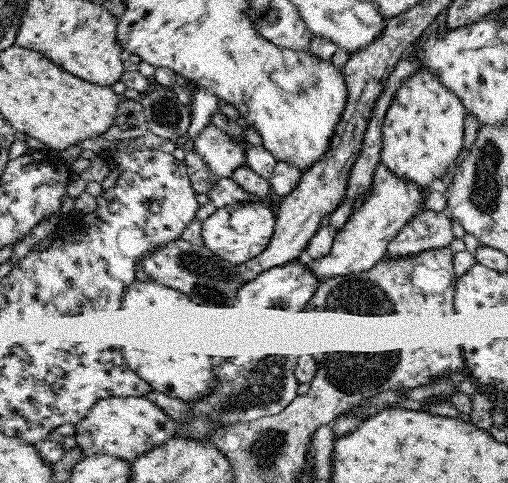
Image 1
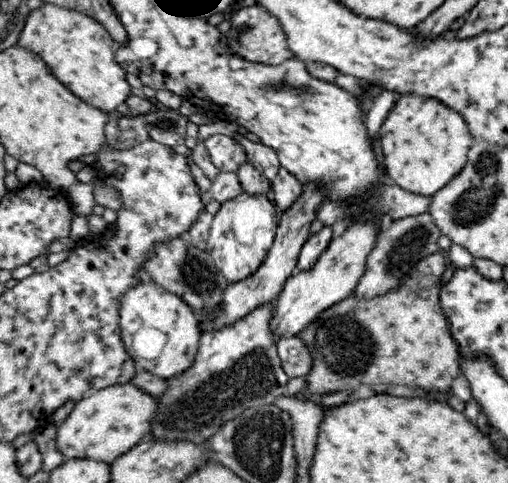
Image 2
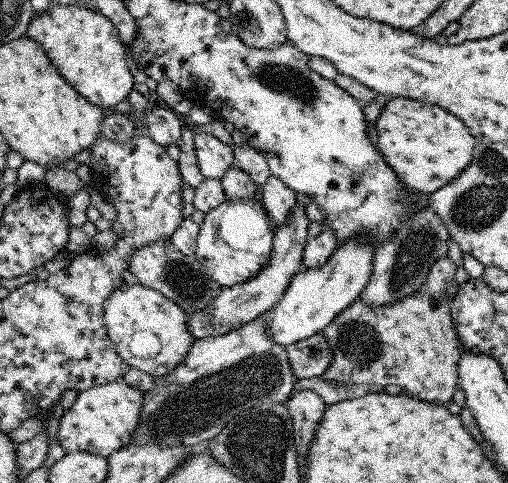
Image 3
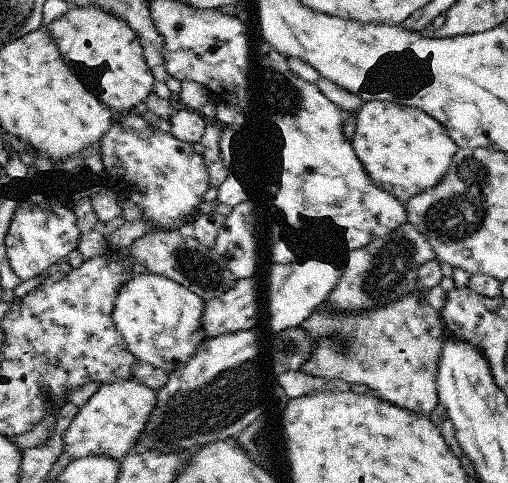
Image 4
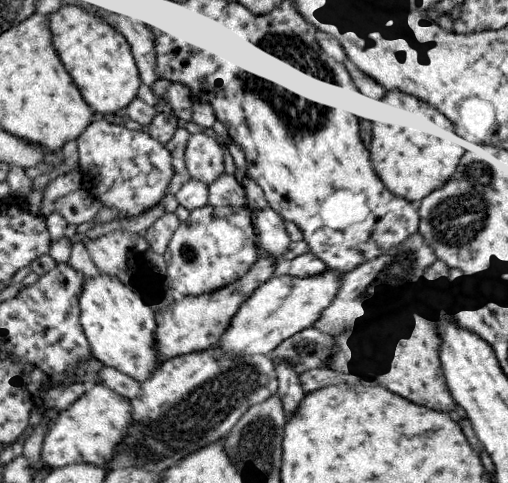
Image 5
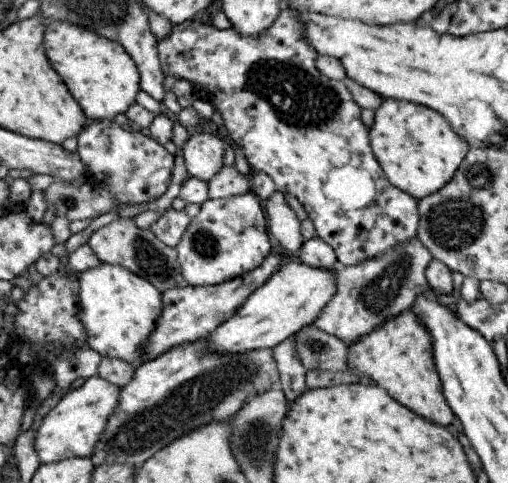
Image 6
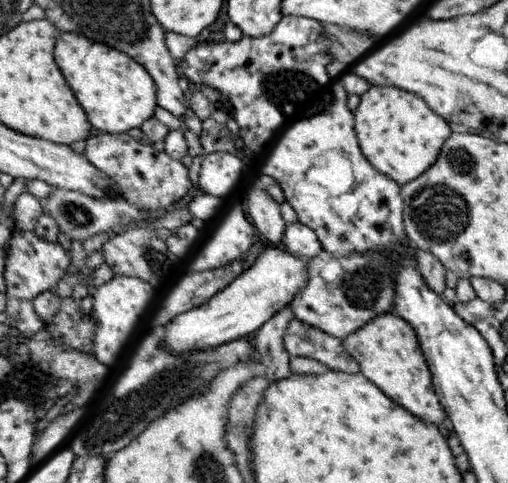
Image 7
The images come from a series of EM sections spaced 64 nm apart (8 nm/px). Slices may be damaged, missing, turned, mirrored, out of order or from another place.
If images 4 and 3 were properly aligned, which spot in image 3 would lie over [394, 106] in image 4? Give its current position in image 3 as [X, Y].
[412, 104]

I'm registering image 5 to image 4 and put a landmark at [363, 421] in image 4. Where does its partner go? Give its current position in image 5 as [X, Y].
[382, 413]

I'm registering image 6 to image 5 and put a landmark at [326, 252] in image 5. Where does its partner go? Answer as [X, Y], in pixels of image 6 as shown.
[332, 235]

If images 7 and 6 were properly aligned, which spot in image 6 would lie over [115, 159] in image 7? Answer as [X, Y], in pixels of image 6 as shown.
[103, 149]

